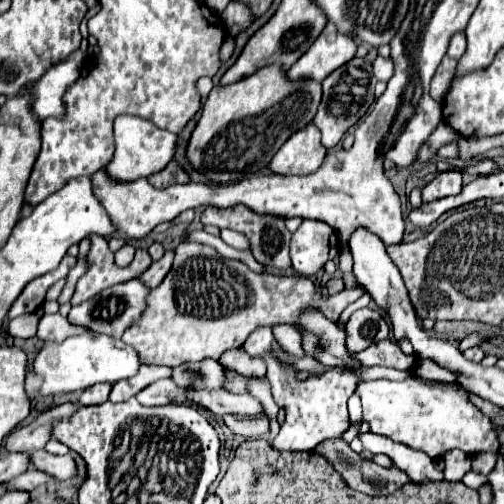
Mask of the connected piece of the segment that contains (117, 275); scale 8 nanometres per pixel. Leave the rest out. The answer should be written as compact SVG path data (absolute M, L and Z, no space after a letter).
M88 235L88 241L90 241L88 271L78 279L74 297L70 301L72 305L78 305L78 303L98 295L106 287L112 287L116 283L124 283L128 279L140 277L150 267L150 263L152 263L152 259L150 259L146 249L136 249L134 261L130 265L116 267L114 255L108 249L108 243L106 243L104 237Z

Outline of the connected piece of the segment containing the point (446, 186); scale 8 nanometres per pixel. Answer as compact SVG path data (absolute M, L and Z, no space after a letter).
M442 171L424 185L422 201L434 201L440 197L456 195L460 189L462 189L462 173L460 171Z

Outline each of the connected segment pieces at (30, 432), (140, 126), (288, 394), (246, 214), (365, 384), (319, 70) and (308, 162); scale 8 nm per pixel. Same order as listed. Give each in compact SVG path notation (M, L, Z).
M62 403L56 405L44 413L40 413L32 423L14 429L6 439L8 451L36 451L42 449L52 439L52 427L54 423L68 419L76 411L74 403Z
M122 115L114 121L114 137L116 137L116 153L112 161L108 163L108 173L122 181L134 181L138 177L148 177L168 165L168 161L174 157L176 147L176 135L164 129L154 127L154 123L134 117L134 115Z
M272 351L262 355L266 361L268 373L266 377L272 383L274 401L286 409L286 421L280 425L280 431L272 445L284 451L312 451L320 441L342 437L350 427L350 417L346 409L348 397L354 393L356 377L344 369L334 369L324 375L308 375L306 379L298 379L298 369L278 361Z
M206 207L202 211L202 223L220 227L222 241L232 245L234 249L250 251L250 245L252 245L252 255L264 267L274 267L274 269L282 269L282 271L290 267L290 253L288 251L290 251L292 233L286 229L286 219L282 219L280 215L254 215L254 211L250 211L248 207L226 207L226 209Z
M416 379L406 381L358 381L356 395L362 399L364 421L370 423L370 431L388 435L394 441L406 443L414 449L426 451L432 459L440 457L446 449L462 449L468 455L480 451L498 451L498 435L490 423L462 391L438 389L418 383Z
M328 23L312 47L288 69L288 79L312 79L322 83L326 75L336 71L340 65L348 63L356 53L356 43L352 37L336 31L334 23Z
M308 123L302 131L290 135L290 139L278 149L270 161L270 169L280 175L308 175L314 173L326 157L318 127Z

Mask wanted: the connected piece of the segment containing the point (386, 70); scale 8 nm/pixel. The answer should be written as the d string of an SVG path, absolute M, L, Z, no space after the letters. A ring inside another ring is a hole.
M376 57L376 61L374 61L374 75L376 75L376 79L388 81L388 79L392 77L392 73L394 73L394 63L392 63L392 59Z

